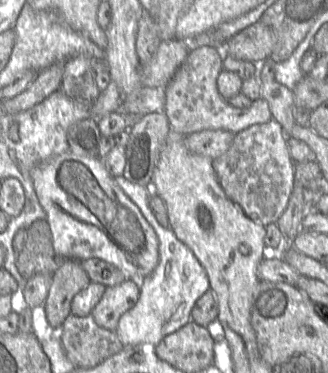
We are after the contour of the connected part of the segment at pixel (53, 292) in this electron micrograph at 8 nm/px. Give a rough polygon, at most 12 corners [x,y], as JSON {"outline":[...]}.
{"outline":[[65,260],[52,274],[43,303],[59,330],[73,297],[91,280],[79,260]]}

